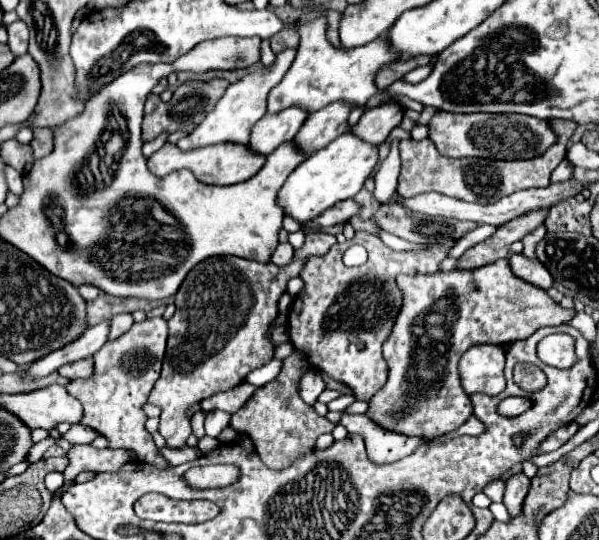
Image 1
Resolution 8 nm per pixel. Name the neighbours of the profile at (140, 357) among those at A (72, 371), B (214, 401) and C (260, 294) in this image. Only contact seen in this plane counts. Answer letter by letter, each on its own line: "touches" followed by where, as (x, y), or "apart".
A: touches (89, 377)
B: apart
C: touches (162, 361)

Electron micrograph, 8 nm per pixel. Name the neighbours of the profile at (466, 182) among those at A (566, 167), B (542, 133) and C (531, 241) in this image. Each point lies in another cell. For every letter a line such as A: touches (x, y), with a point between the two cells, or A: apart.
A: touches (554, 169)
B: touches (518, 158)
C: apart

